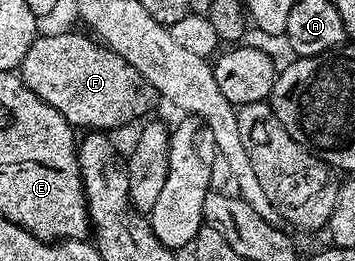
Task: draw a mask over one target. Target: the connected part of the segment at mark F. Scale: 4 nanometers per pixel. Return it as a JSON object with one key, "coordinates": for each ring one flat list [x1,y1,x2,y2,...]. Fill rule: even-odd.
{"coordinates":[[65,31,37,36,22,59,19,77,74,127,88,125,84,127,92,131,113,131,119,125,147,118,158,102,156,88,113,49,88,37]]}

